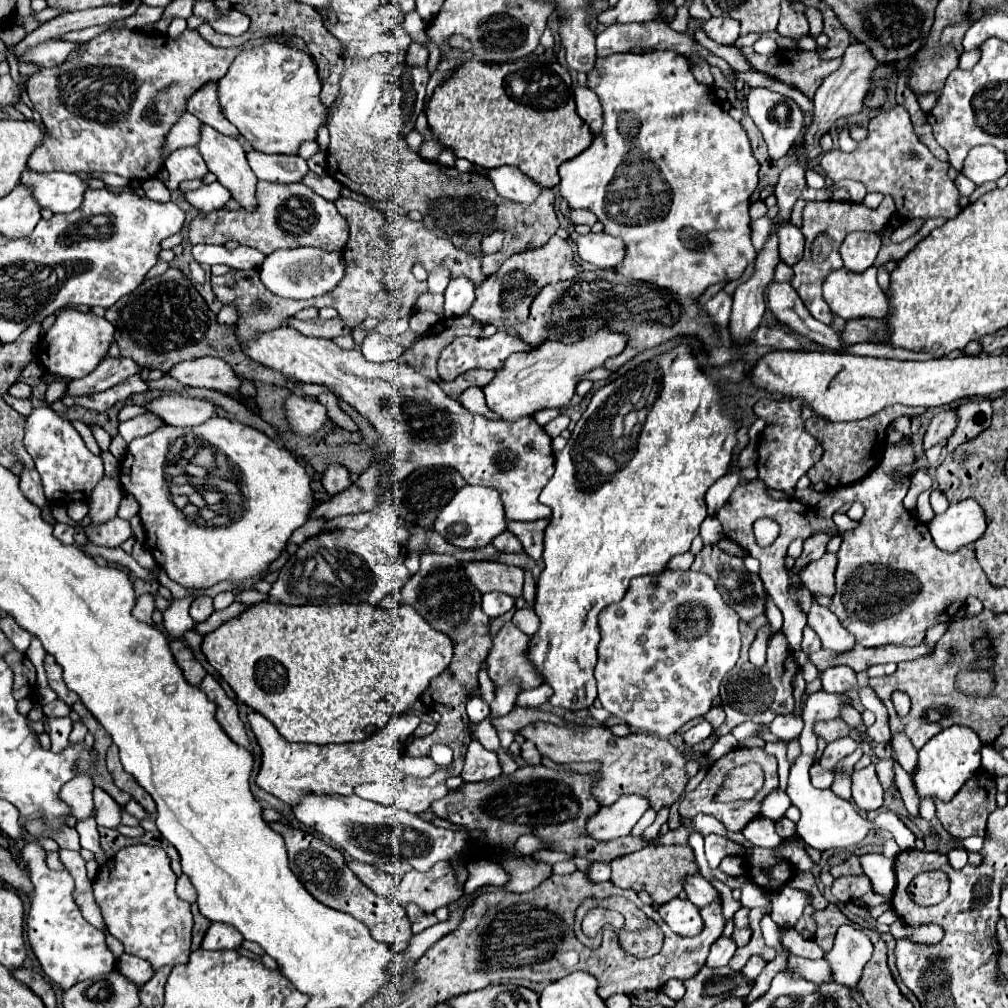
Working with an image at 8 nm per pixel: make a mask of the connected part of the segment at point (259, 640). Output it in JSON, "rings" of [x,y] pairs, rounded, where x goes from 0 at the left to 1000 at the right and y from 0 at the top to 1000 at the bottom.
{"rings":[[[257,597],[243,605],[239,611],[219,619],[215,625],[201,631],[199,647],[203,649],[205,657],[219,669],[219,673],[231,683],[235,692],[245,698],[249,704],[261,708],[265,714],[273,718],[277,728],[289,736],[303,736],[303,738],[332,738],[332,736],[356,736],[370,726],[378,724],[384,714],[392,708],[404,706],[406,700],[418,690],[418,687],[426,681],[428,673],[436,671],[449,653],[449,637],[430,625],[412,605],[410,601],[396,601],[392,607],[378,605],[376,601],[364,601],[364,599],[334,599],[334,601],[285,601],[285,599],[273,599],[273,597]]]}

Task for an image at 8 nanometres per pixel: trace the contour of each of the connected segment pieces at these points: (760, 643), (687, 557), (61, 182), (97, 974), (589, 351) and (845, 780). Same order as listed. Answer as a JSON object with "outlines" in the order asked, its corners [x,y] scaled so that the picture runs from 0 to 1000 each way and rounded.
{"outlines":[[[[759,619],[759,621],[753,623],[753,627],[751,627],[751,631],[749,631],[747,639],[745,639],[745,645],[743,645],[743,655],[745,655],[745,659],[749,659],[749,661],[757,661],[757,659],[759,659],[763,635],[765,635],[765,631],[769,631],[771,627],[775,627],[775,625],[767,625],[765,619]]],[[[678,548],[678,550],[674,550],[674,552],[668,552],[662,562],[668,563],[668,565],[682,565],[682,563],[686,562],[688,554],[689,554],[689,552],[688,552],[686,548]]],[[[27,167],[23,171],[21,183],[33,187],[37,200],[53,210],[72,210],[80,204],[88,183],[76,173],[51,171],[51,173],[31,173]]],[[[29,835],[23,841],[23,853],[29,859],[29,871],[35,879],[31,903],[27,907],[29,937],[45,964],[45,968],[63,982],[84,972],[102,970],[114,962],[114,948],[106,940],[104,927],[94,923],[76,901],[72,893],[72,875],[64,865],[47,861],[45,843],[37,835]]],[[[594,327],[590,331],[578,333],[570,341],[559,339],[543,339],[539,343],[531,343],[527,349],[515,349],[503,355],[499,367],[491,369],[487,383],[481,383],[483,405],[499,417],[511,417],[517,413],[527,413],[539,405],[559,405],[570,391],[572,375],[588,365],[600,361],[602,355],[618,349],[622,335],[618,331],[610,331],[604,327]]],[[[828,768],[828,776],[824,779],[824,784],[836,793],[844,794],[844,772],[836,768]]]]}

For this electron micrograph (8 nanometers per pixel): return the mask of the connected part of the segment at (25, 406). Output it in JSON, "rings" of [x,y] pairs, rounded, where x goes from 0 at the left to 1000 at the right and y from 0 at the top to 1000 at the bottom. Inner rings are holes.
{"rings":[[[5,393],[5,399],[13,405],[13,407],[17,407],[19,411],[23,411],[23,413],[29,413],[31,411],[31,399],[29,397],[19,397],[19,395],[13,395],[13,393]]]}

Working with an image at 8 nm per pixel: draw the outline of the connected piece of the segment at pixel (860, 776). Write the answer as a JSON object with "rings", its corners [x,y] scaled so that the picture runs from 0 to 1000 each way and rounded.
{"rings":[[[868,758],[846,766],[846,796],[858,804],[872,804],[876,800],[876,782],[872,778]]]}

